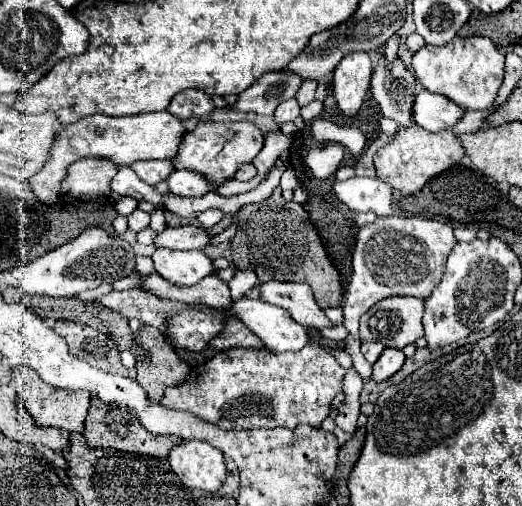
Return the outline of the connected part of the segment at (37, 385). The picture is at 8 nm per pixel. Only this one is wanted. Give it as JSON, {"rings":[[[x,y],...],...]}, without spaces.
{"rings":[[[36,371],[24,373],[24,377],[20,375],[16,379],[16,385],[18,385],[18,397],[26,403],[28,411],[32,413],[34,421],[40,427],[56,427],[56,429],[62,429],[62,431],[68,431],[68,433],[74,433],[74,431],[80,433],[84,429],[86,411],[88,411],[88,405],[90,405],[90,393],[86,393],[86,391],[62,391],[62,389],[56,389],[56,387],[44,383],[38,377]]]}

